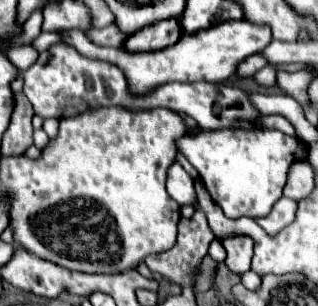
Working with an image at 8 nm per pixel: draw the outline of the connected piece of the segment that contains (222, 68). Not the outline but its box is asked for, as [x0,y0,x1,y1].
[64,19,272,95]

